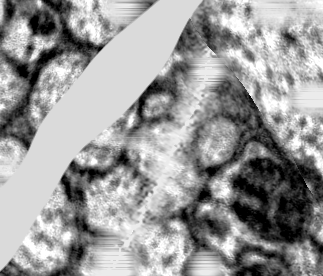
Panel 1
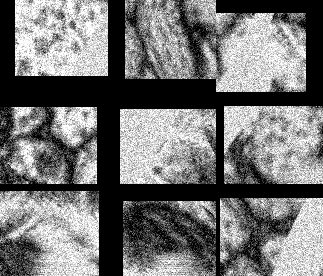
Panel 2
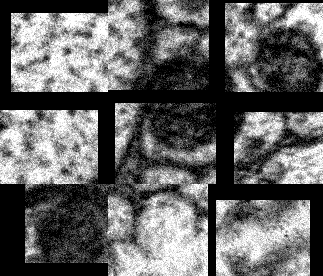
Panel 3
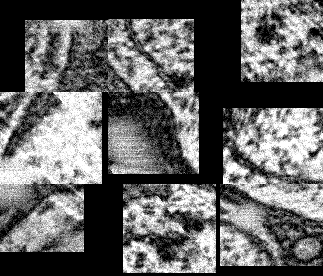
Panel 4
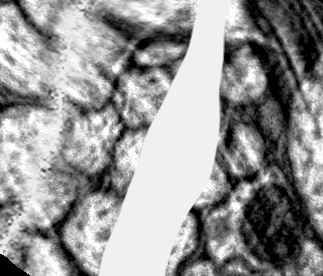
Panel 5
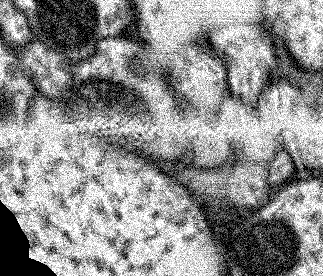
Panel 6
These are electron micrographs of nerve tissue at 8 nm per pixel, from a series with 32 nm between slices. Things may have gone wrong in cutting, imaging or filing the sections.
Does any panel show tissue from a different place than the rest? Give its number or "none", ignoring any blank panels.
4

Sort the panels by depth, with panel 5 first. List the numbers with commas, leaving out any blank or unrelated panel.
5, 1, 2, 6, 3

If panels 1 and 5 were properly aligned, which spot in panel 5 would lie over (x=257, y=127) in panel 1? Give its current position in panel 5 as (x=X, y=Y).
(x=282, y=154)

